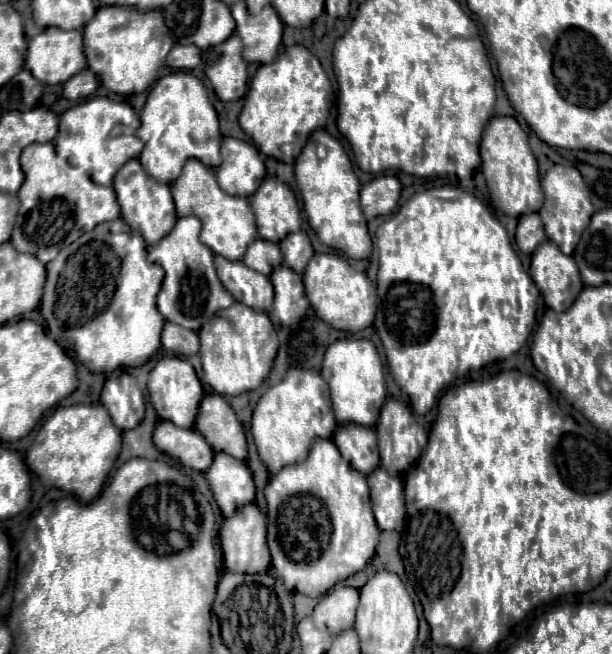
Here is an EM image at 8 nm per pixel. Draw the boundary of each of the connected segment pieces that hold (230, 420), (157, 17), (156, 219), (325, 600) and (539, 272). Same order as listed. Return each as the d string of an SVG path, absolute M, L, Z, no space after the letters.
M205 395L195 429L207 439L213 451L229 453L235 459L247 459L247 441L243 425L239 423L235 411L221 395Z
M103 5L85 25L83 35L89 69L95 71L105 89L119 95L135 95L147 91L147 87L157 81L161 67L161 47L167 35L167 27L159 11L139 13L135 7Z
M139 159L127 161L127 165L123 165L117 171L113 187L115 187L115 193L117 193L117 201L121 205L123 221L127 221L127 225L133 231L141 233L143 239L149 245L161 241L173 229L173 225L177 221L177 215L175 215L175 205L173 205L173 197L171 197L171 189L169 189L169 185L159 183L153 177L149 177L143 171Z
M333 587L323 597L319 597L313 623L327 627L333 635L339 635L345 629L351 629L355 623L355 611L359 605L359 589L355 587Z
M545 241L533 253L529 273L539 287L547 307L553 311L569 309L583 289L573 257L563 255L553 241Z

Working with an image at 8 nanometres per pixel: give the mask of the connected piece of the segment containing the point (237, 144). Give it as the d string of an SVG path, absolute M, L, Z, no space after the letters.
M225 137L221 143L223 163L217 169L217 183L229 195L251 197L265 179L265 165L255 145Z

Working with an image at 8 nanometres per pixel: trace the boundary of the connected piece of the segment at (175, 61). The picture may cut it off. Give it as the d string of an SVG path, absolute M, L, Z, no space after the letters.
M175 45L167 55L167 65L175 69L195 69L201 65L201 51L195 45Z

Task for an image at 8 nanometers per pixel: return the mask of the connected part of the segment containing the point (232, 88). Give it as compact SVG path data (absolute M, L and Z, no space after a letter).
M239 35L203 51L203 71L221 101L237 101L247 91L247 61L241 57Z

